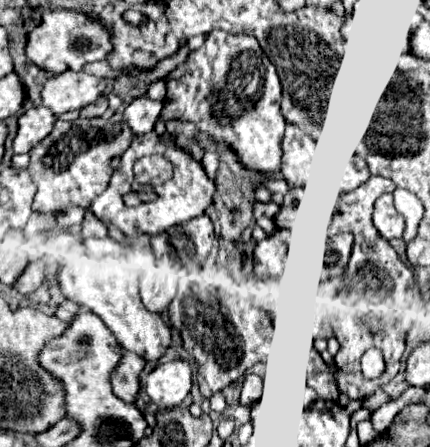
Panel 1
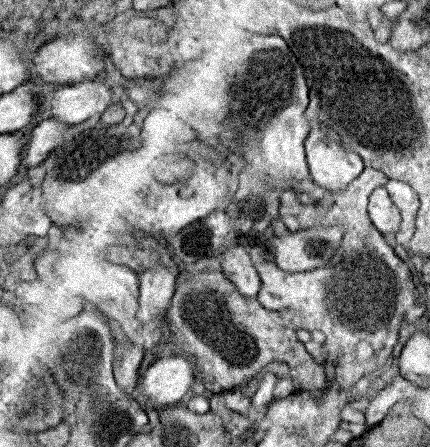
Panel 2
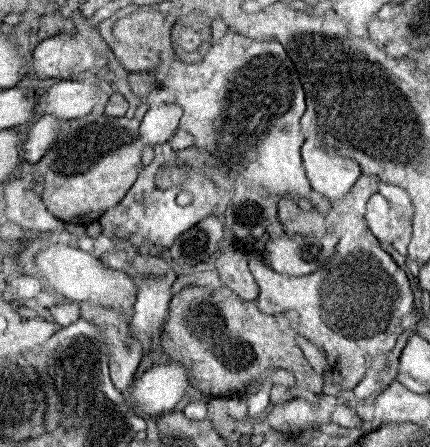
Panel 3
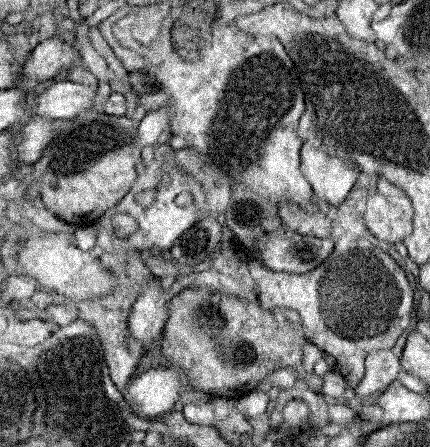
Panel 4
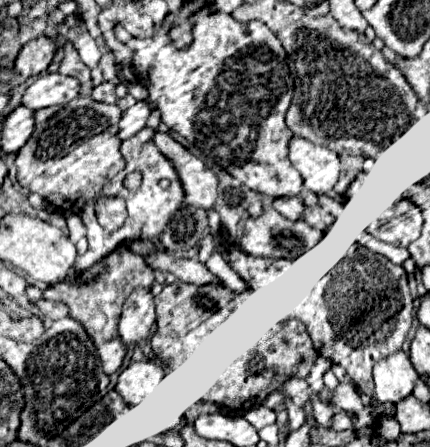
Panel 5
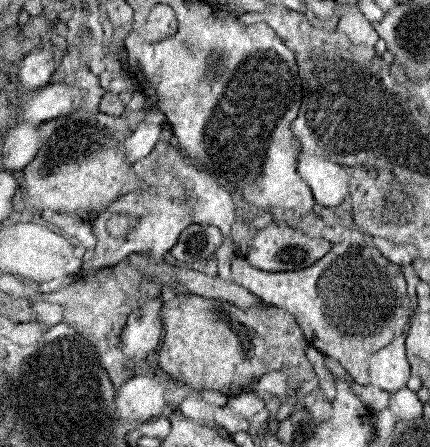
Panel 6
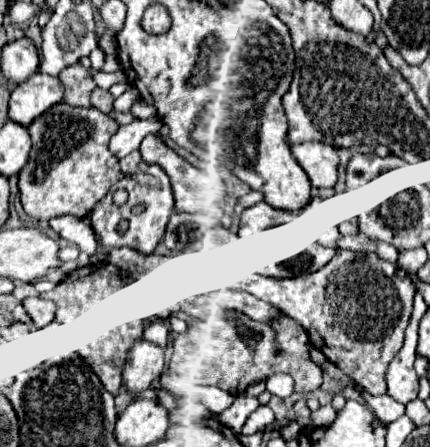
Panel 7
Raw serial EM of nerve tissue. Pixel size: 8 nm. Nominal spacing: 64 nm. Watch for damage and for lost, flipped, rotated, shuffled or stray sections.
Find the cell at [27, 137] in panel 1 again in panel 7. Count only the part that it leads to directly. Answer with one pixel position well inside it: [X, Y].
[11, 149]

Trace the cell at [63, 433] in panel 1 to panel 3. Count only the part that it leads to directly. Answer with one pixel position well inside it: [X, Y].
[46, 446]

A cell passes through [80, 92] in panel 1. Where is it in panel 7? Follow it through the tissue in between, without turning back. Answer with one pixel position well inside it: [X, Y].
[30, 99]

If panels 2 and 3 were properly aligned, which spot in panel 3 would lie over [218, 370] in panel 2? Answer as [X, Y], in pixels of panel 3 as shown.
[215, 375]

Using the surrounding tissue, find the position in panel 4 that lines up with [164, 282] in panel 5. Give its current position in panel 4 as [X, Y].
[172, 292]

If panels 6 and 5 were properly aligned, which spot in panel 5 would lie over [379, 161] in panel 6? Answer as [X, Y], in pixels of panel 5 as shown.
[366, 145]

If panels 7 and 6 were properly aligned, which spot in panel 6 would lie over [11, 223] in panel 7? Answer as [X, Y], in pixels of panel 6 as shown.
[13, 217]

